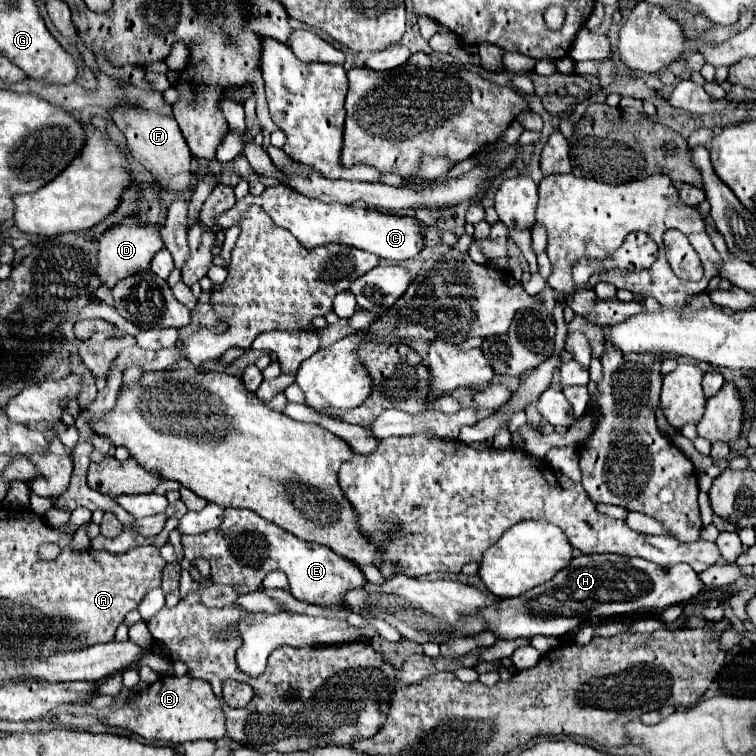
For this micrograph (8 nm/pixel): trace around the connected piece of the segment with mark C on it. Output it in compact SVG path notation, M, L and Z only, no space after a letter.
M285 185L267 187L259 197L247 195L243 199L239 199L231 209L227 209L227 211L223 211L223 215L215 217L215 225L221 227L223 231L227 231L229 227L233 227L239 221L241 213L251 203L261 205L263 211L273 219L273 223L291 231L295 235L295 239L299 239L299 243L309 249L315 249L319 245L327 245L327 243L341 243L341 245L363 249L363 251L371 251L371 253L375 253L383 259L389 259L389 261L411 259L423 249L421 225L417 219L385 215L375 209L355 209L355 207L343 205L343 203L323 203L319 199L305 197Z

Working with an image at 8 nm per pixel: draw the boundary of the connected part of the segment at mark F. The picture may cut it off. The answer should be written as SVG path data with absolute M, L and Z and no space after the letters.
M121 105L111 109L113 123L125 133L131 157L135 157L145 169L153 173L157 183L169 191L183 191L191 183L191 153L173 117L161 115L159 111L149 111L139 105Z

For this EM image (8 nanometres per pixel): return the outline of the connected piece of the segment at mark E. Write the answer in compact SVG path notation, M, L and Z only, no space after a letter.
M225 509L223 523L215 531L199 535L183 535L181 538L185 559L203 557L211 565L211 581L237 585L241 593L251 593L261 587L261 581L271 571L283 571L289 579L289 591L295 599L329 605L343 603L343 595L349 589L361 587L365 583L359 567L333 553L329 547L319 543L309 543L287 533L273 521L267 521L247 509Z

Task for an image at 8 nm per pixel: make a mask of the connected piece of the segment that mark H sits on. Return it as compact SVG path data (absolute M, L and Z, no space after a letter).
M579 555L561 569L551 581L511 599L501 599L477 613L497 639L529 639L533 635L563 637L579 629L589 615L611 617L635 611L665 609L675 603L689 601L703 589L699 575L687 565L661 567L647 559L625 555Z

